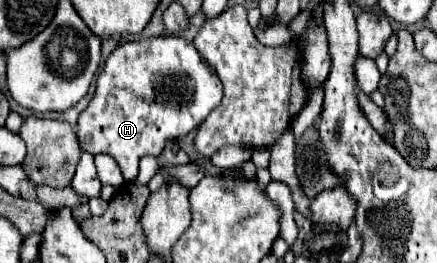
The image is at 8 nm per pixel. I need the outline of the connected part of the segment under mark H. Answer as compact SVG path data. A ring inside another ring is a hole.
M160 35L160 37L152 37L152 39L128 41L128 43L118 45L118 47L112 51L112 55L106 59L106 65L104 65L102 73L98 75L94 99L90 101L90 105L88 105L88 107L80 113L80 117L78 117L78 141L80 141L82 149L84 149L86 153L90 153L90 155L104 153L104 155L114 157L116 163L118 163L120 169L122 169L124 179L126 179L126 181L134 181L136 175L138 175L138 163L140 163L140 159L142 159L144 155L154 155L154 157L158 157L158 155L164 151L166 141L174 141L174 139L178 139L178 137L188 135L190 131L194 131L194 129L208 117L208 113L220 105L220 101L222 101L222 81L220 81L220 77L216 77L216 71L214 71L212 67L208 67L208 65L202 61L200 53L196 53L196 49L192 49L192 43L184 41L184 39L178 37L178 35ZM170 79L174 81L172 87L168 87L168 81L170 81ZM180 87L182 87L182 105L176 101L178 95L180 95Z

